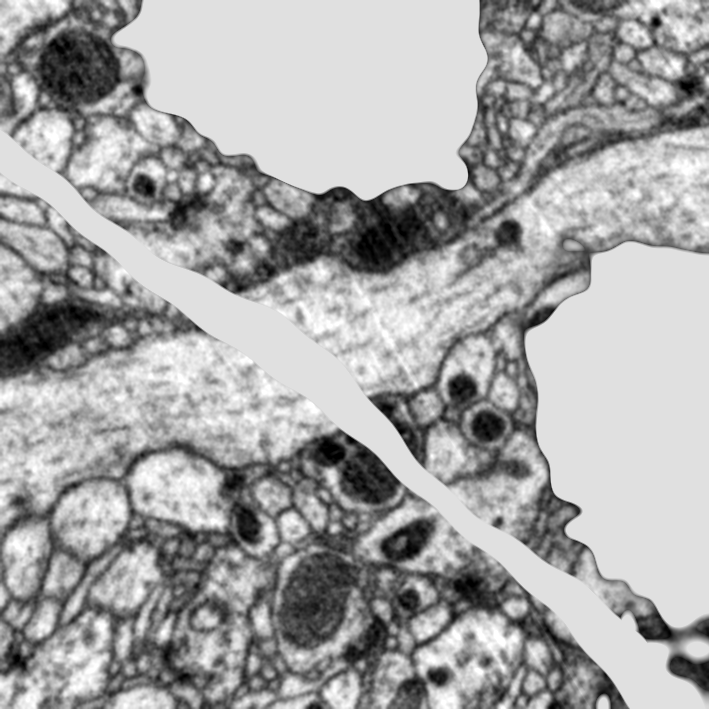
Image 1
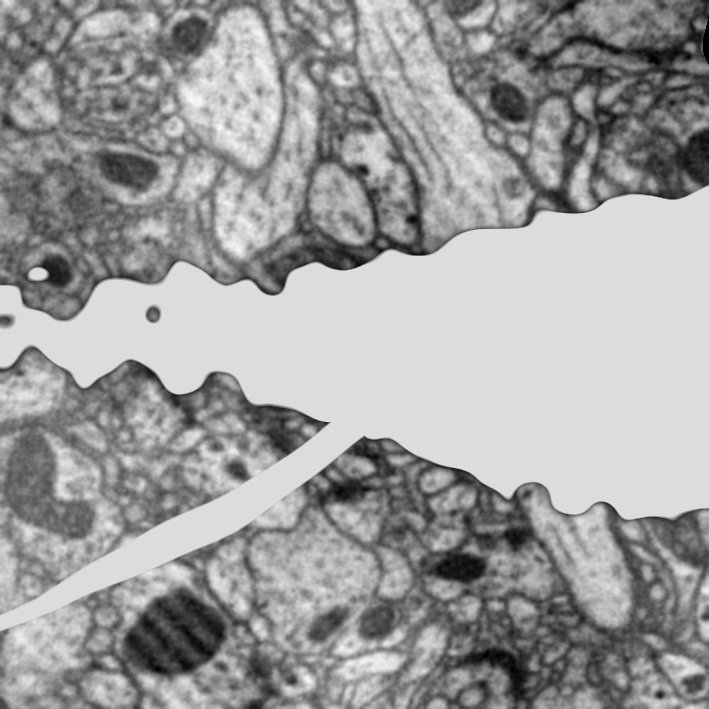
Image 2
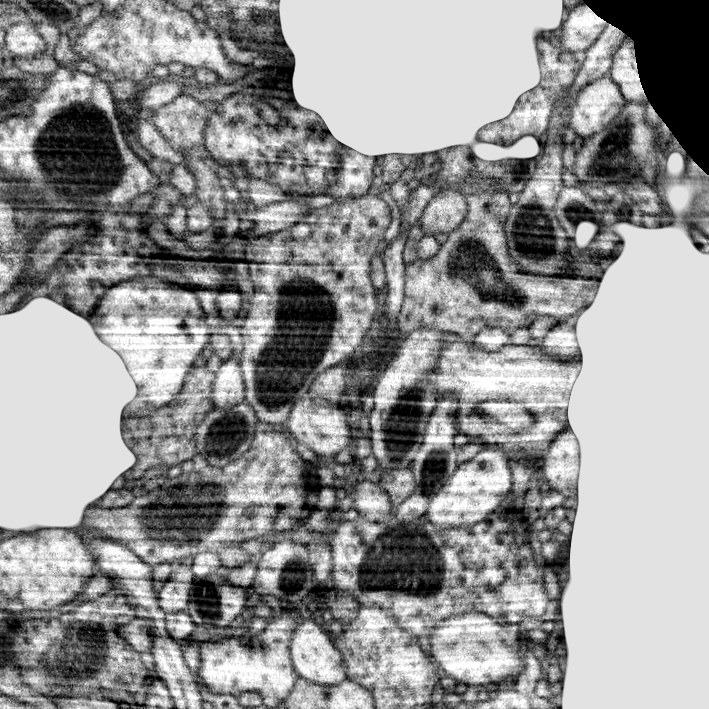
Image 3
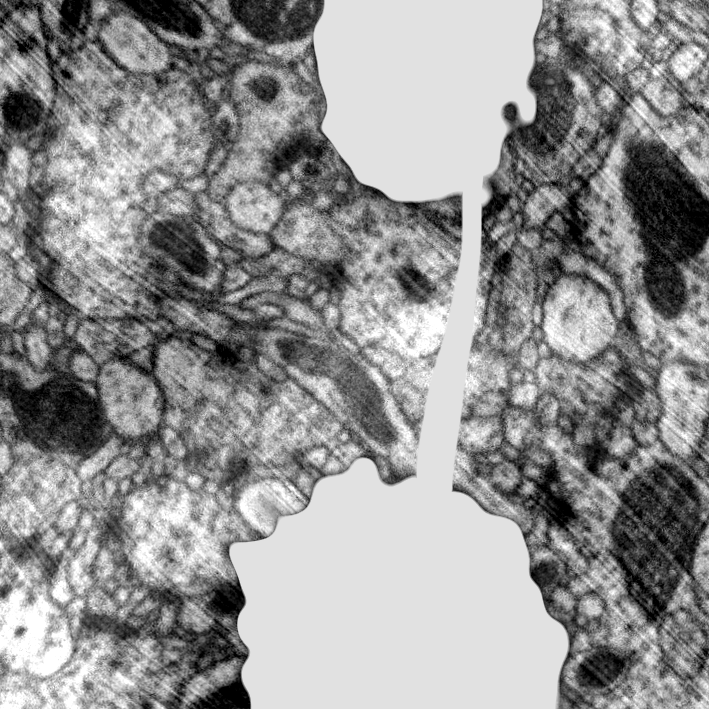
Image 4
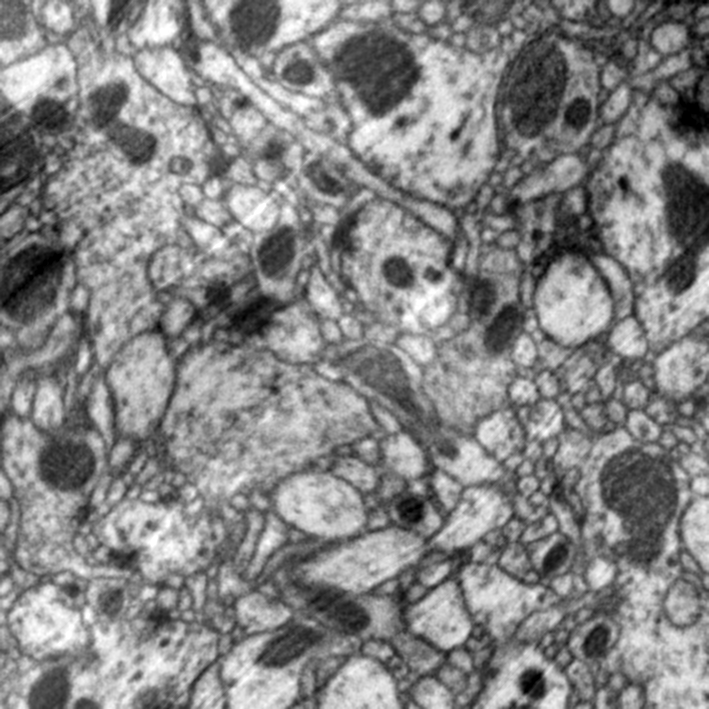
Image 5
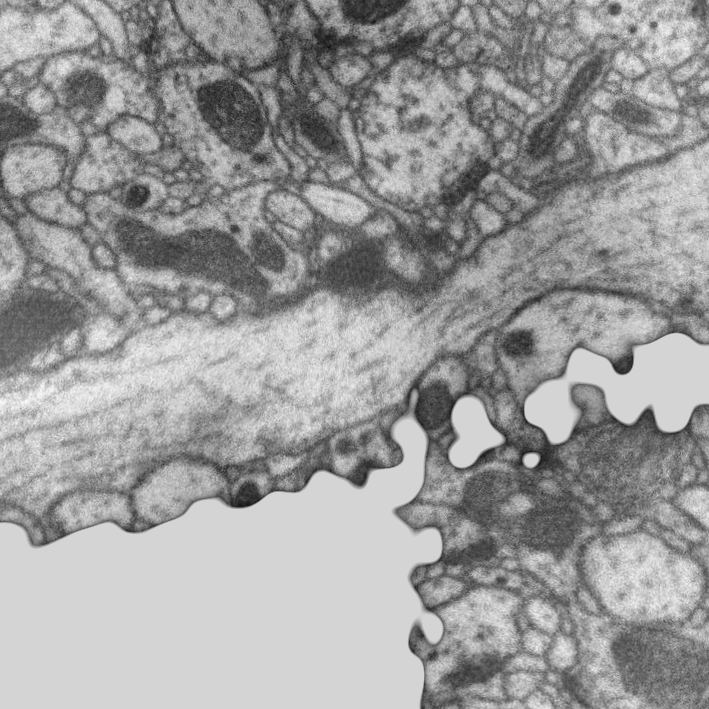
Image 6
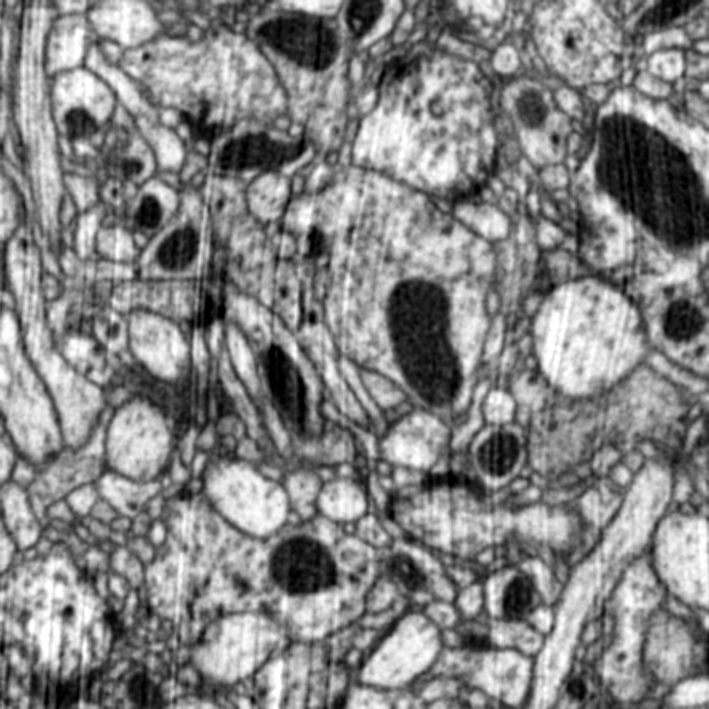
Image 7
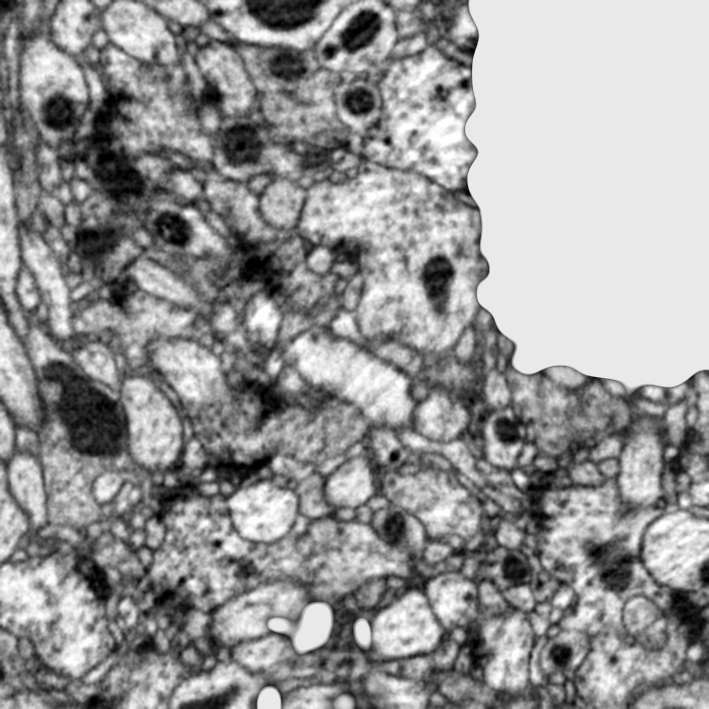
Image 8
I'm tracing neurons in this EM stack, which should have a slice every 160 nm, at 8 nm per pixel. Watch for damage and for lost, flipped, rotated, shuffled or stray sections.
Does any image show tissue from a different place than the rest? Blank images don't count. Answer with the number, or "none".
2

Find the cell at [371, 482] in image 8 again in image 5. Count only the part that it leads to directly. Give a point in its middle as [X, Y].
[404, 456]

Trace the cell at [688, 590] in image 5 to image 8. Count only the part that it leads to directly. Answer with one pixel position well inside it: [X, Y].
[646, 624]

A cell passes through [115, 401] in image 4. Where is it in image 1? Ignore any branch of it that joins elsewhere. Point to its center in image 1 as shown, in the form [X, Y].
[92, 518]

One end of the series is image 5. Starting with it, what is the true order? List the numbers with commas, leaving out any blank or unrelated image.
5, 4, 8, 7, 3, 6, 1

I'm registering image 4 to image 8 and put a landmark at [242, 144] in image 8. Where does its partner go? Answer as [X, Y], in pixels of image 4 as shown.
[224, 149]

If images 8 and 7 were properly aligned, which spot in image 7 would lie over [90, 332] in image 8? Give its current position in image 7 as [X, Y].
[100, 326]

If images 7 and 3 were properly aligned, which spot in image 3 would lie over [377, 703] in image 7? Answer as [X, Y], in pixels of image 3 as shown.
[322, 695]

